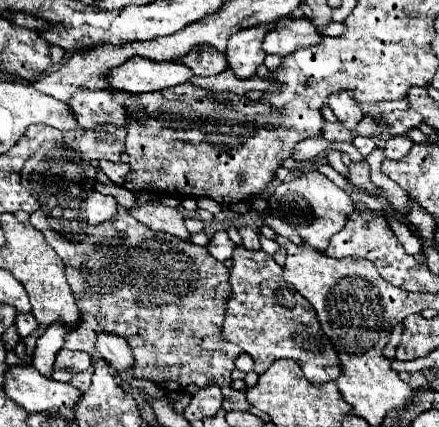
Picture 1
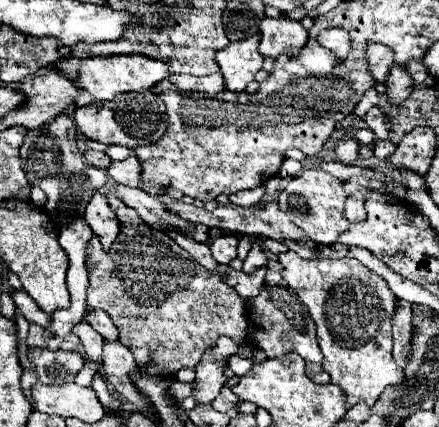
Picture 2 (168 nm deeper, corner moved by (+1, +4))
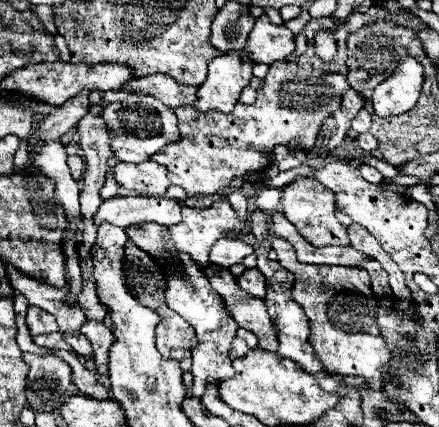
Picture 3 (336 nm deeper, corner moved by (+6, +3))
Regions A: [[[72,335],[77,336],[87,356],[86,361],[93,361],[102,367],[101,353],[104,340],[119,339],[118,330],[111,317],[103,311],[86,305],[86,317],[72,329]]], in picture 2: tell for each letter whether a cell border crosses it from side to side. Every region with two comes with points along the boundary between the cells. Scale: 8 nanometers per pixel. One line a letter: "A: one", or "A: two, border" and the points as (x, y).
A: two, border (85, 317), (93, 328), (104, 339)

